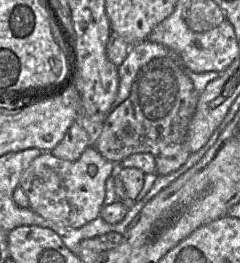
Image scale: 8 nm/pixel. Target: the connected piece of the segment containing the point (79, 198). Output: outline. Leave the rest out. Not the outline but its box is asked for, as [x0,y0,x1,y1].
[19,146,115,228]

